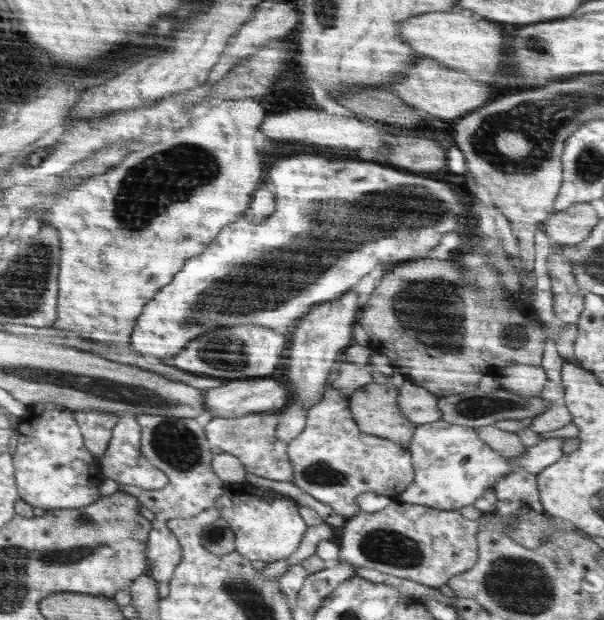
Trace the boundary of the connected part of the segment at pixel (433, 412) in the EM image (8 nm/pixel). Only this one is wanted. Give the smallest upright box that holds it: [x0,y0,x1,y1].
[397,379,441,425]

